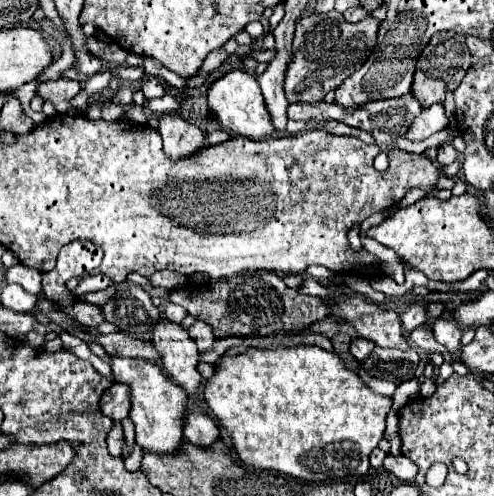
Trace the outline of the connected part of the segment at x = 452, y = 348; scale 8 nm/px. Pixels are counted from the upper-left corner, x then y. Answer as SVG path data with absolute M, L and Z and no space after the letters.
M438 320L434 326L436 342L446 346L448 352L452 352L452 354L460 352L460 336L462 336L462 330L458 326L454 326L452 320Z

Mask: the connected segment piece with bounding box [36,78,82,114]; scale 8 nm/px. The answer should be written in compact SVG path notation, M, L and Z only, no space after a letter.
M60 78L60 80L48 80L42 82L36 90L36 96L40 96L42 100L52 102L52 106L56 108L56 112L66 112L68 110L68 102L72 96L76 96L78 92L82 92L80 82L70 80L70 78Z

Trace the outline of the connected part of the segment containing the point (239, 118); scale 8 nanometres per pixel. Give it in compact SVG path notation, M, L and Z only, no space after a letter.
M232 70L218 80L214 80L208 86L208 104L212 112L218 116L222 126L232 134L232 136L246 136L254 140L266 138L270 132L274 132L274 126L270 122L270 114L264 106L264 98L260 92L258 80L244 72L244 70Z

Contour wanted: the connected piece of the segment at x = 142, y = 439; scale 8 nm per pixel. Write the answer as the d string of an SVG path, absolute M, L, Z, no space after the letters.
M112 356L112 372L118 382L130 384L132 408L130 418L136 426L136 444L154 454L174 454L184 444L184 422L186 422L186 404L188 394L170 382L162 368L154 362L138 360L138 358L114 358Z

